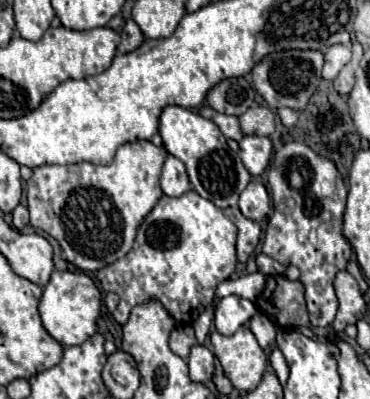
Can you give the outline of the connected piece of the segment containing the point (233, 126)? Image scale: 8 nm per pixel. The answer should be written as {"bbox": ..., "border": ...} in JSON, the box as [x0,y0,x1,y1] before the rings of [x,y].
{"bbox":[200,105,244,141],"border":[[[208,105],[200,107],[200,115],[206,117],[206,119],[210,119],[210,121],[214,121],[214,123],[218,125],[218,129],[224,133],[224,137],[234,139],[234,141],[240,141],[240,139],[244,137],[242,129],[240,129],[240,123],[238,123],[238,117],[234,117],[234,115],[218,113],[218,111],[214,111],[214,109],[208,107]]]}

